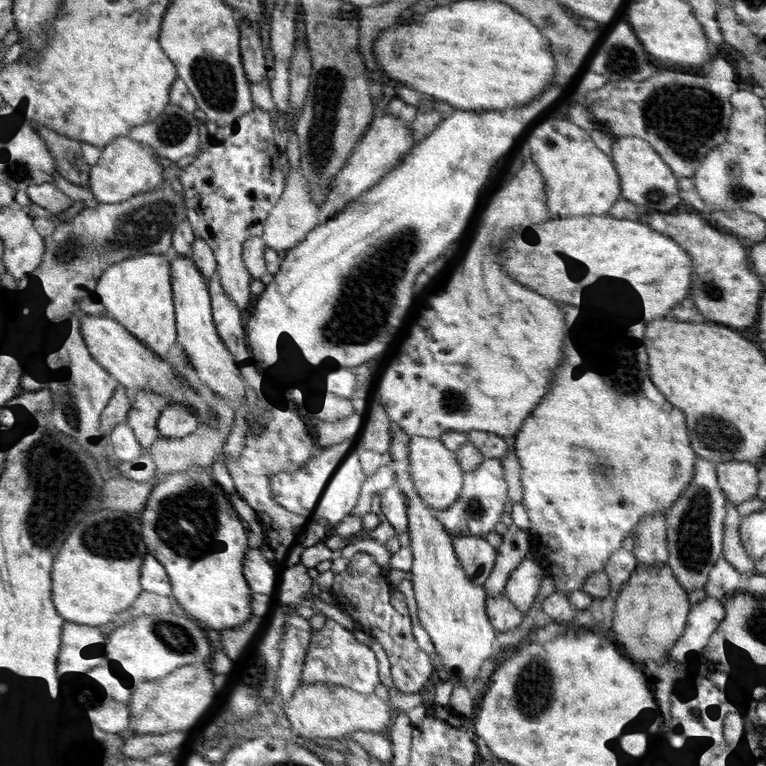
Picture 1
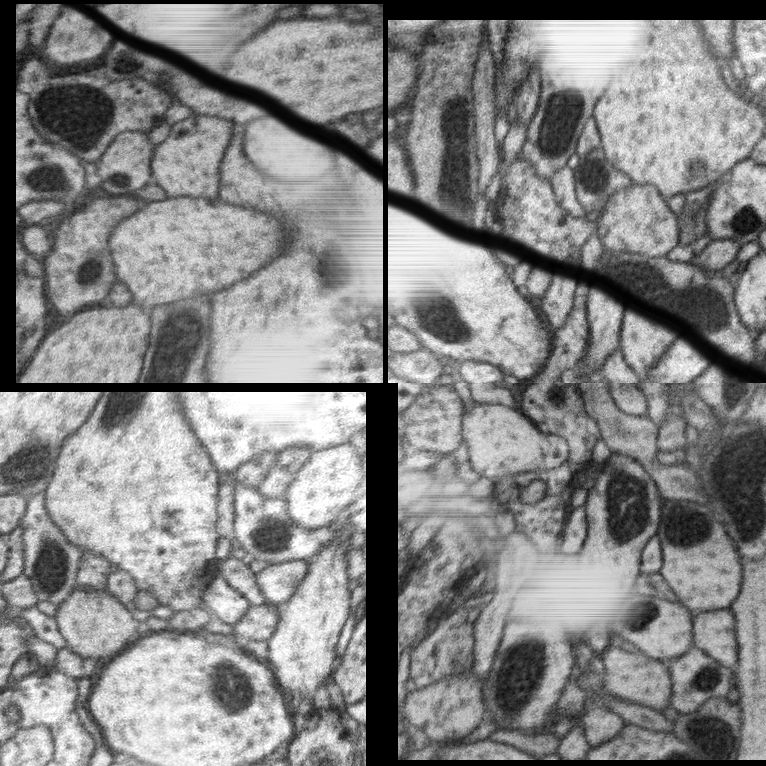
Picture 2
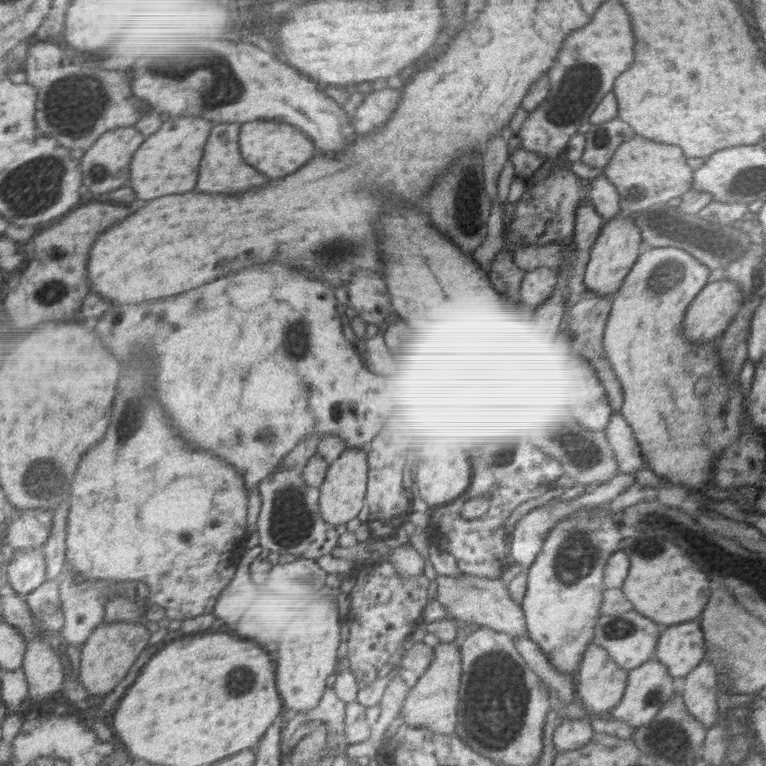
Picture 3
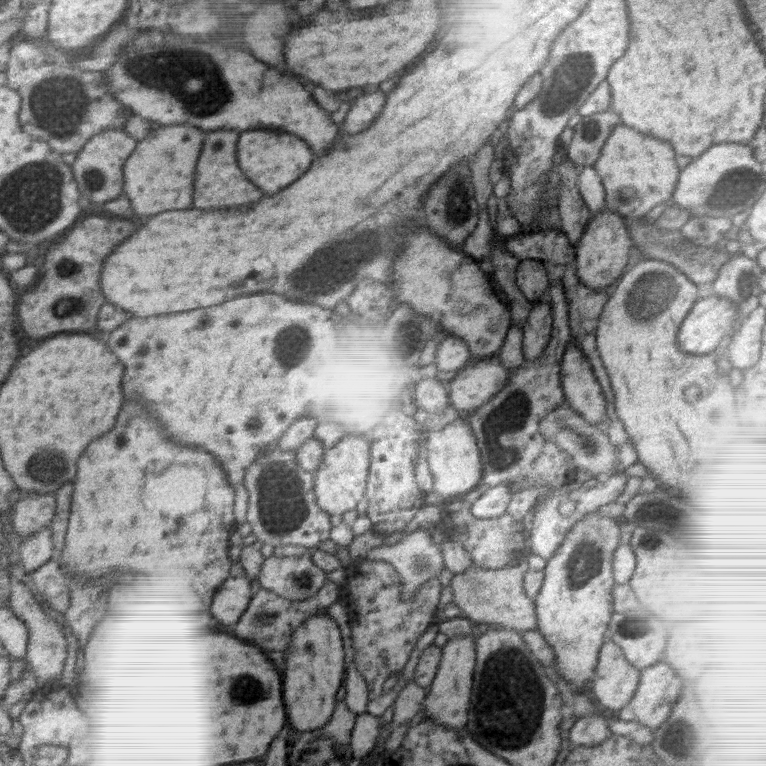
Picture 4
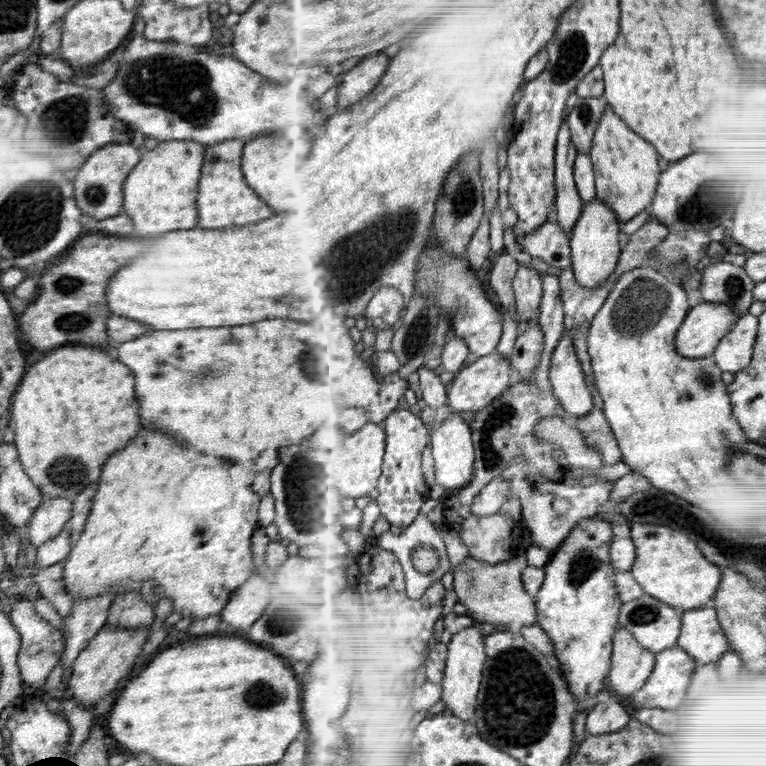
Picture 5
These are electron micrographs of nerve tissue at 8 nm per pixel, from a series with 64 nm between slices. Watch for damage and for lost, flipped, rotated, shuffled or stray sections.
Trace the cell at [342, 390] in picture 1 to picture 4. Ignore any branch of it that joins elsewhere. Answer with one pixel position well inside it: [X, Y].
[453, 354]

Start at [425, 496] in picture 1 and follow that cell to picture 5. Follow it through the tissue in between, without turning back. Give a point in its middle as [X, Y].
[359, 466]

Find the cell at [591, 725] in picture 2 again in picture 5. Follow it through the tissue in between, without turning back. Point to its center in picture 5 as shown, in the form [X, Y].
[607, 715]

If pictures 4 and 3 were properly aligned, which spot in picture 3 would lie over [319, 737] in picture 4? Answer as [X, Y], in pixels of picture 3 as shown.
[312, 723]

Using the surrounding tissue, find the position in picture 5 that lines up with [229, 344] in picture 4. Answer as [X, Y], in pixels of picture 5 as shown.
[257, 359]

